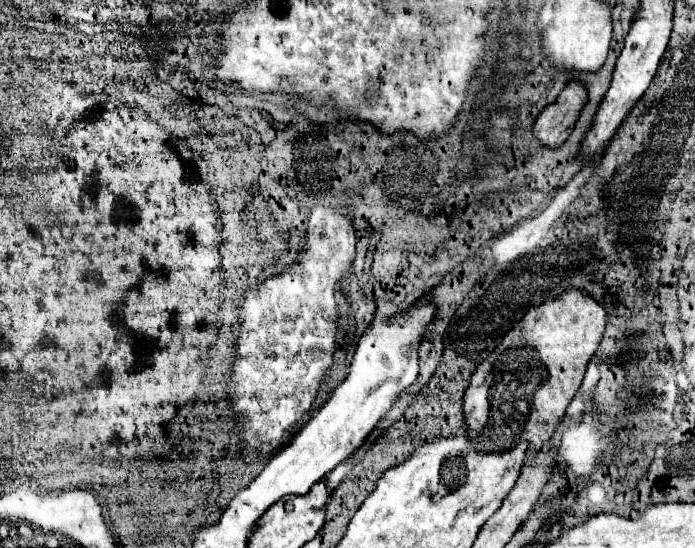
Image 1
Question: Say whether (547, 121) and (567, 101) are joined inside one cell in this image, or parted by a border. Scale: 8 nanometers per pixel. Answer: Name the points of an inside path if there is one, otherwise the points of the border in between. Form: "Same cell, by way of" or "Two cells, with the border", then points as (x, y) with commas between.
Same cell, by way of (555, 108)

